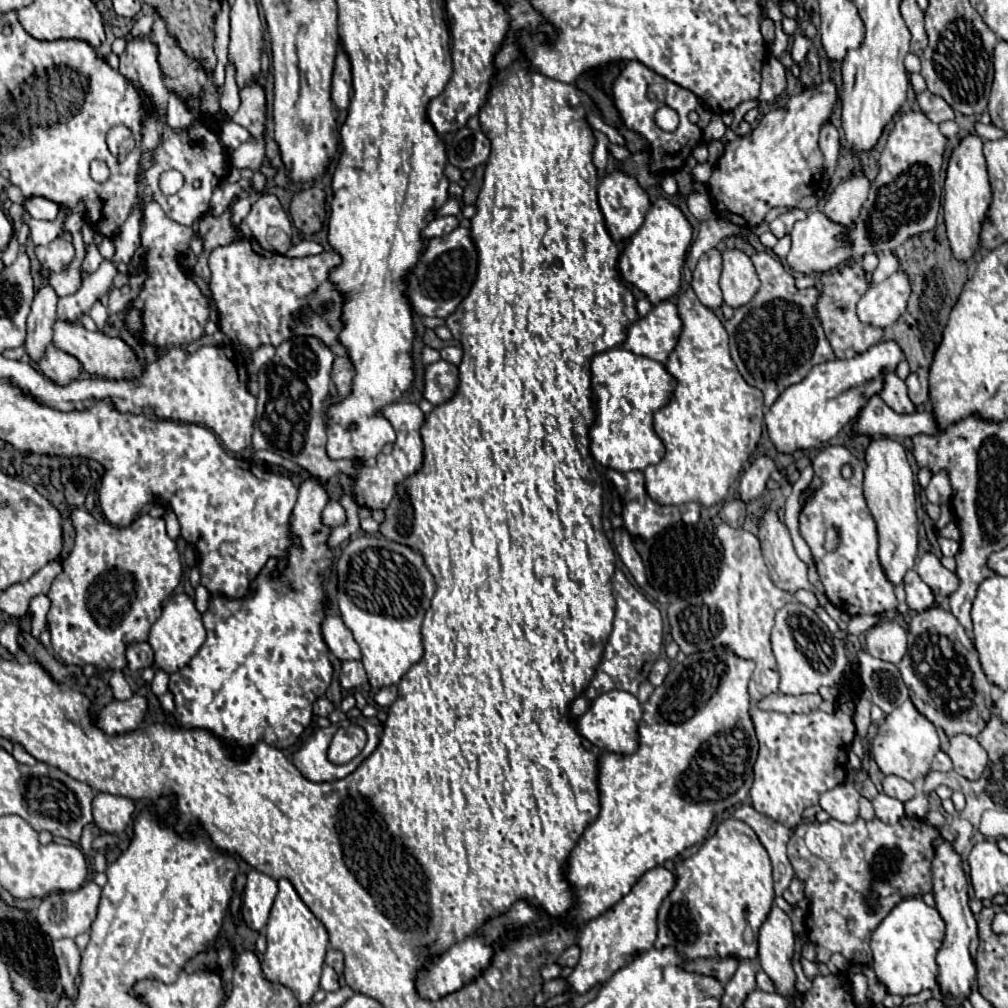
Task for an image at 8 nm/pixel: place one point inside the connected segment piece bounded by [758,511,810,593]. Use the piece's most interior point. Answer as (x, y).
(787, 571)

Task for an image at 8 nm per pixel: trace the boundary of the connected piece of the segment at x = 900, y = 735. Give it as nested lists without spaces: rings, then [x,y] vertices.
[[[912,701],[902,703],[890,715],[886,715],[886,719],[878,725],[876,737],[870,743],[870,753],[876,765],[880,767],[882,775],[898,775],[906,781],[916,781],[920,777],[926,777],[932,759],[938,751],[940,751],[940,739],[936,727],[916,711]]]

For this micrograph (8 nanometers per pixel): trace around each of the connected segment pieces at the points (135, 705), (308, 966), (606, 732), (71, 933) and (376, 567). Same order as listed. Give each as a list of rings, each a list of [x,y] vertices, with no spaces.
[[[134,695],[128,701],[112,701],[96,713],[96,727],[108,735],[120,735],[138,729],[146,719],[146,699]]]
[[[278,879],[278,895],[274,899],[266,929],[268,959],[266,953],[262,959],[262,971],[266,979],[290,987],[302,1005],[310,1003],[312,995],[320,989],[320,973],[328,949],[328,931],[304,905],[288,879]]]
[[[608,691],[600,695],[592,707],[578,719],[578,733],[590,743],[612,753],[634,753],[638,749],[638,723],[642,719],[642,705],[632,693]]]
[[[90,881],[78,891],[52,893],[44,897],[36,915],[40,929],[50,939],[64,939],[88,933],[96,917],[100,891],[102,889],[94,881]]]
[[[382,535],[352,537],[336,561],[336,573],[338,573],[338,607],[346,627],[352,631],[356,643],[362,649],[362,665],[366,669],[372,689],[378,691],[382,687],[396,685],[404,677],[404,673],[408,673],[408,669],[424,655],[420,627],[424,613],[430,609],[430,599],[436,591],[434,577],[426,569],[424,559],[420,557],[420,553],[416,553],[416,549],[400,545],[396,541],[388,541]]]

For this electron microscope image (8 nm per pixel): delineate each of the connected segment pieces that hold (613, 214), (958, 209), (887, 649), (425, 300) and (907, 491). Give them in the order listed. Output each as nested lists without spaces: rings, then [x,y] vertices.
[[[614,171],[598,187],[598,205],[610,237],[614,241],[626,241],[640,229],[650,209],[650,199],[634,177]]]
[[[966,135],[952,149],[946,169],[946,181],[944,181],[944,221],[956,259],[966,261],[978,249],[980,227],[990,207],[990,201],[992,201],[992,191],[988,183],[986,161],[982,155],[982,139],[978,135]]]
[[[880,621],[866,633],[866,649],[872,657],[898,665],[906,653],[906,631],[896,621]]]
[[[458,227],[448,235],[434,237],[428,241],[420,263],[412,269],[408,275],[408,299],[410,305],[418,315],[424,317],[442,317],[446,319],[454,309],[460,305],[460,301],[468,295],[468,289],[472,289],[472,281],[476,281],[476,269],[478,269],[478,253],[472,237],[468,237],[470,229]]]
[[[872,437],[864,455],[864,497],[868,509],[878,527],[880,541],[880,563],[888,575],[888,579],[898,585],[908,569],[914,567],[916,561],[916,493],[914,493],[914,475],[910,463],[906,459],[904,445],[890,437]]]

